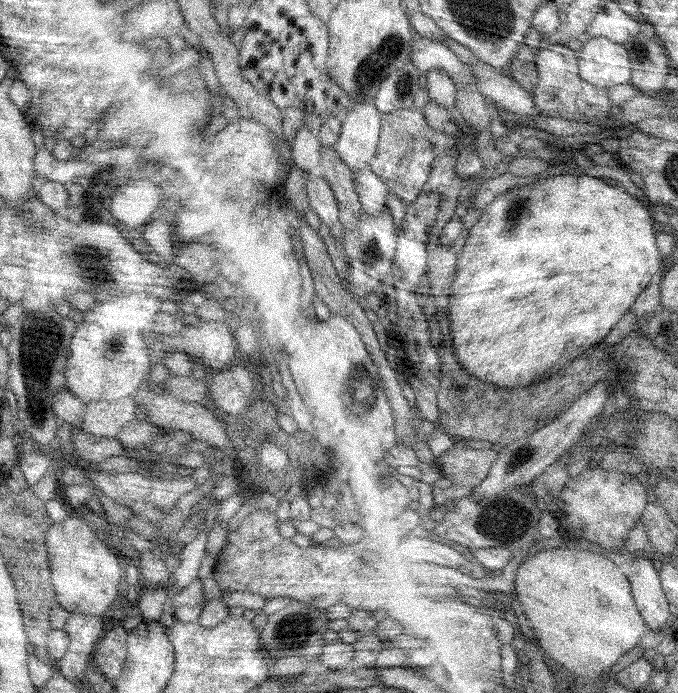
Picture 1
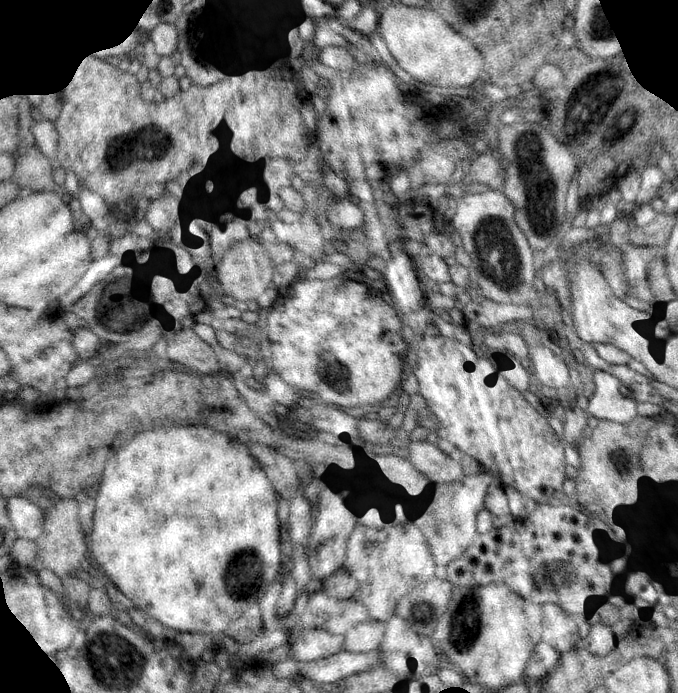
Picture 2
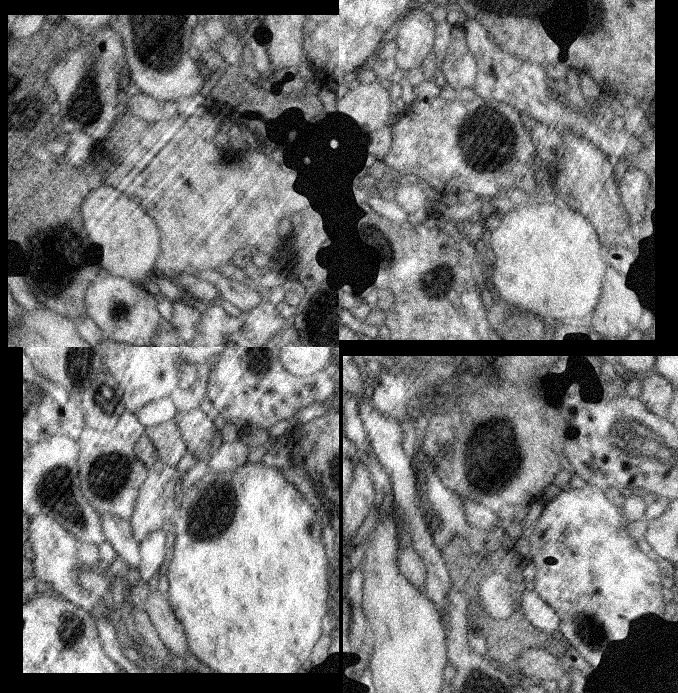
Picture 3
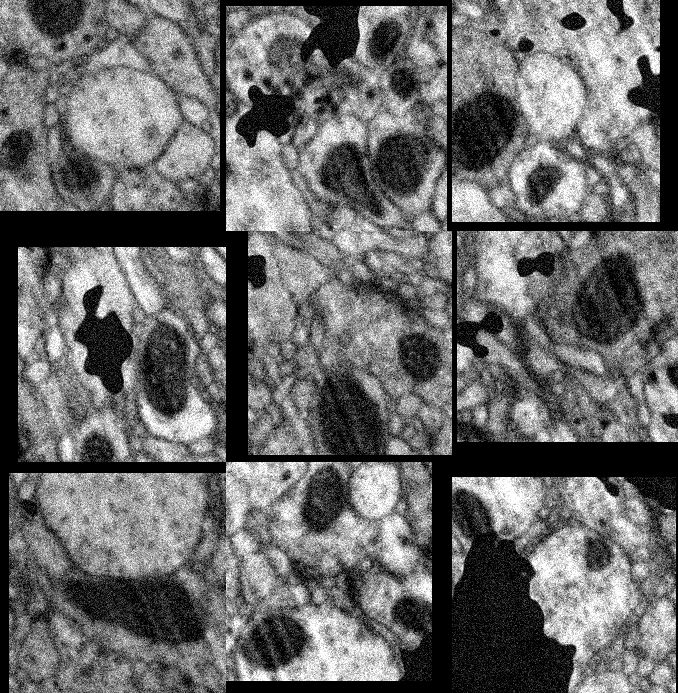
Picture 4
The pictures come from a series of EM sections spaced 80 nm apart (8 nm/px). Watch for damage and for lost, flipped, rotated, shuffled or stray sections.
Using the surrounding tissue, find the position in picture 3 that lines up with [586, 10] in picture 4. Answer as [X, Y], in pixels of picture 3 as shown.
[161, 155]

